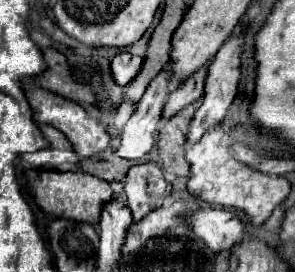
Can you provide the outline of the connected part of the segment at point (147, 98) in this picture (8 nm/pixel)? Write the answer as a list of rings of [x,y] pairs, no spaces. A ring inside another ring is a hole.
[[[160,71],[148,85],[144,97],[138,101],[132,117],[118,135],[112,153],[122,159],[142,159],[154,145],[154,133],[158,131],[160,113],[168,97],[170,73]]]

